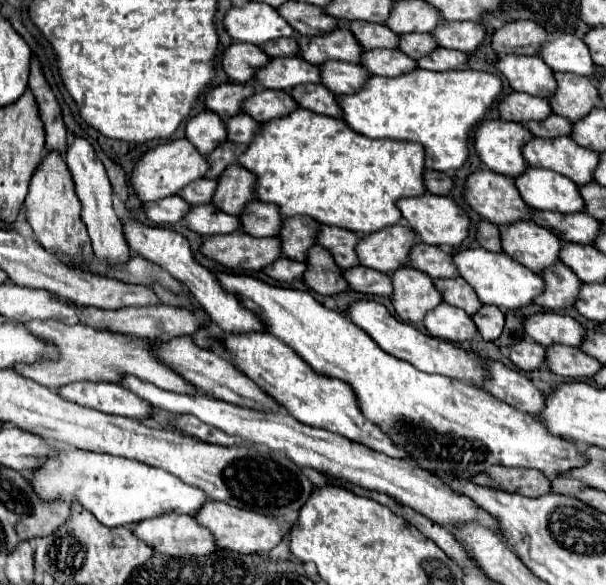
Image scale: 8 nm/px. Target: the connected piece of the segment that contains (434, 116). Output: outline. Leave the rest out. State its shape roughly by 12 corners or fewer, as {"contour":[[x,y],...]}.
{"contour":[[473,69],[373,77],[339,97],[373,139],[457,171],[503,81]]}

